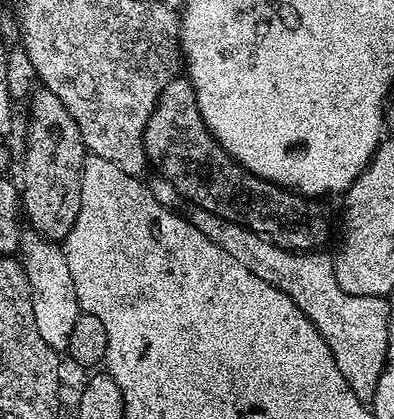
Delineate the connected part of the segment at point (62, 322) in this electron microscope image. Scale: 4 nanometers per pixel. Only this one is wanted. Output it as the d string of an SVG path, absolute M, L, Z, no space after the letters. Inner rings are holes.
M31 228L24 229L23 239L19 245L21 261L29 276L29 288L33 300L33 320L37 320L37 332L49 348L63 352L69 344L69 332L77 324L81 313L77 292L73 288L73 275L69 272L67 257L58 241L44 238Z

